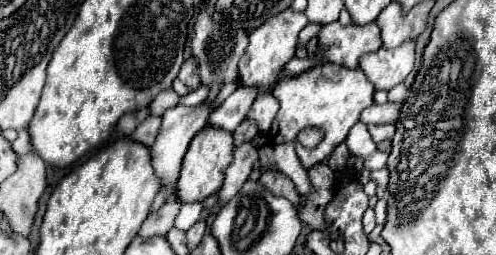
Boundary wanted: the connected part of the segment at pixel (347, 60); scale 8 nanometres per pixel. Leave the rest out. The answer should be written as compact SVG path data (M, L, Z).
M335 21L321 29L319 45L325 47L325 55L331 63L355 69L359 65L361 55L381 49L383 43L377 23L369 23L363 27L349 23L343 27Z

